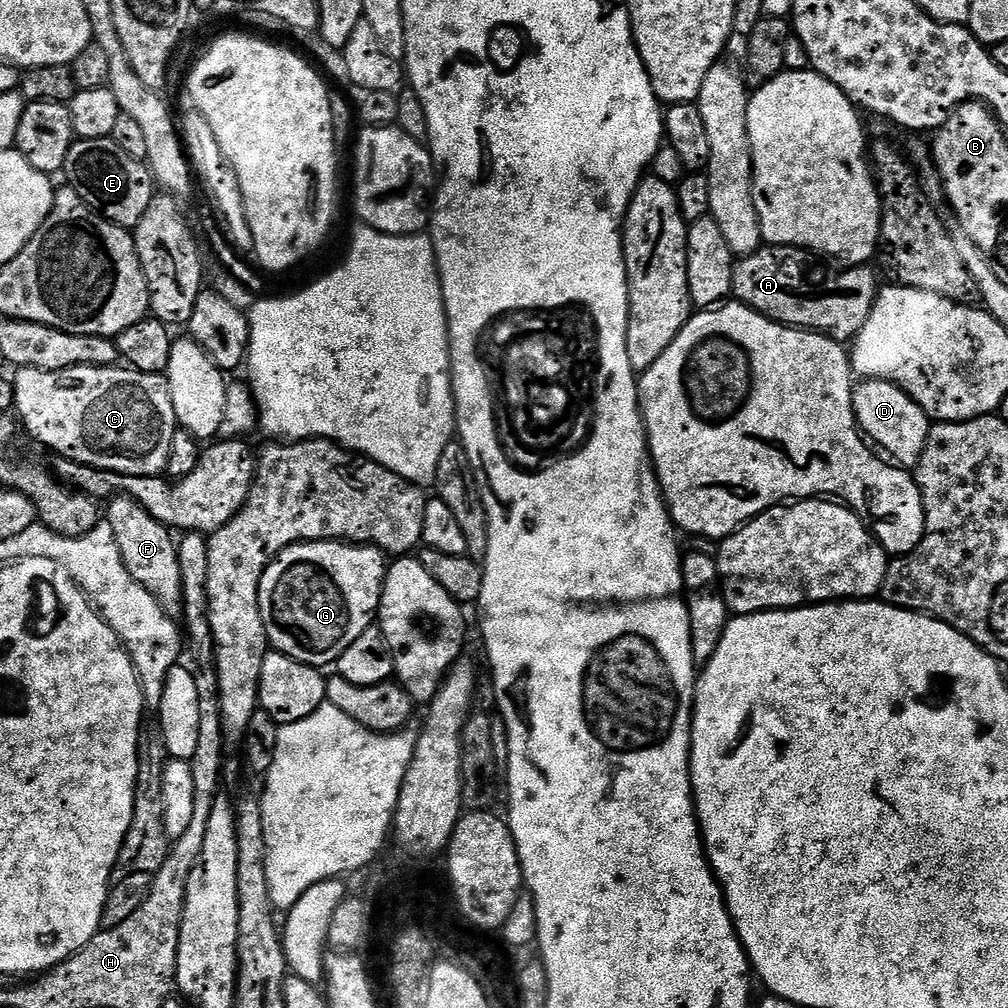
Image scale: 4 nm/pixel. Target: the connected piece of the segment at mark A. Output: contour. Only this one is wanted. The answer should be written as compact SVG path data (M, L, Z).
M761 246L754 254L739 257L732 266L732 296L776 324L818 332L841 342L855 340L876 301L878 283L871 267L848 266L825 284L811 284L804 280L804 268L796 256L795 248Z

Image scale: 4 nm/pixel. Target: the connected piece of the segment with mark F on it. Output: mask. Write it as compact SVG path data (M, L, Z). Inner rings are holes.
M116 496L107 501L106 523L110 530L114 530L118 554L122 554L122 562L126 570L130 570L130 578L134 578L142 590L150 590L150 594L154 594L158 606L162 606L170 619L179 621L184 614L182 569L178 566L177 541L173 533L162 522L150 518L138 501L129 496Z

